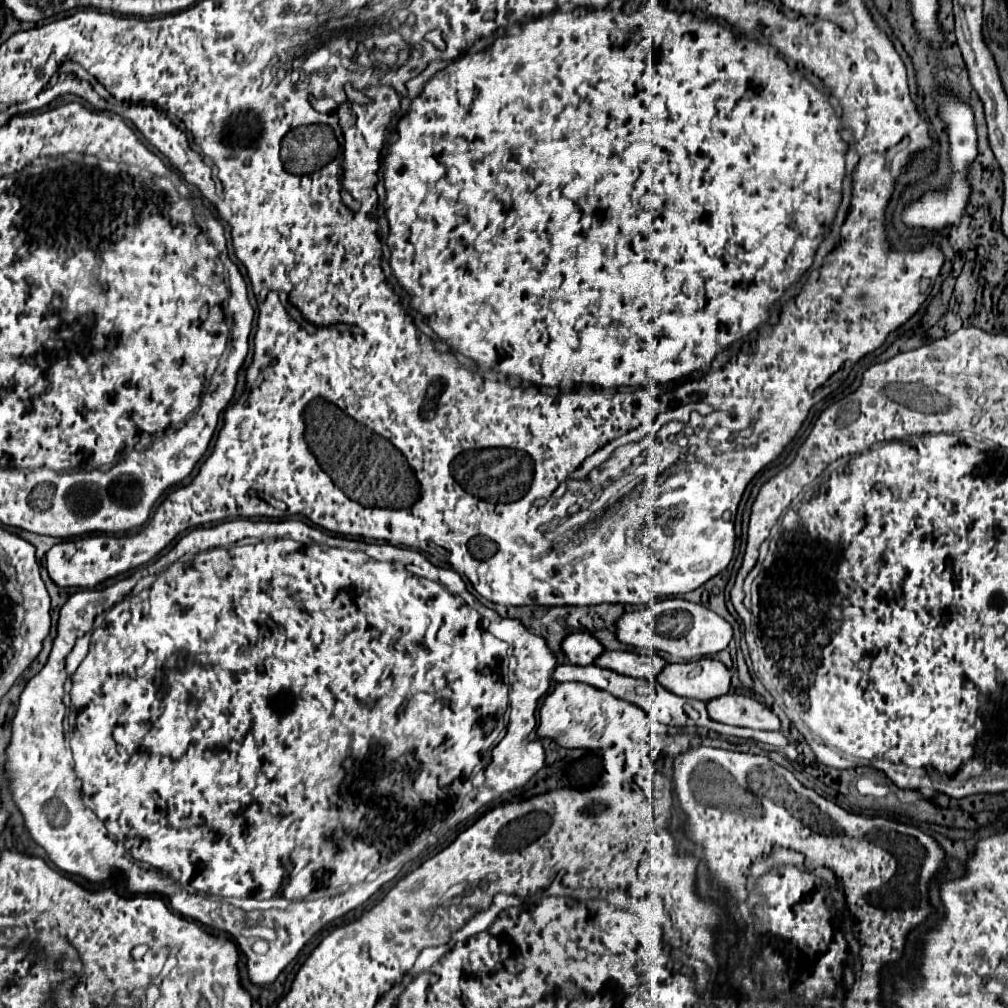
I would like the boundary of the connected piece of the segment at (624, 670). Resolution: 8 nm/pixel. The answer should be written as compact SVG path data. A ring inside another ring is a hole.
M603 651L595 659L595 665L629 677L655 679L655 675L663 669L665 659L659 655L641 655L633 651Z

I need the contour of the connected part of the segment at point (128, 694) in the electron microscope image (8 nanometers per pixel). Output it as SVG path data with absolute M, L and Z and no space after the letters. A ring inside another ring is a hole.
M238 518L238 519L235 519L235 520L227 520L227 521L223 521L223 522L221 522L221 523L219 523L219 524L218 524L218 525L216 525L216 526L212 526L212 527L203 527L203 526L202 526L202 527L198 527L198 528L195 528L195 529L193 529L193 530L192 530L192 531L190 531L190 532L189 532L189 535L184 535L184 536L183 536L183 537L181 537L181 539L179 539L179 541L177 541L177 543L175 543L175 546L174 546L174 547L173 547L173 548L172 548L172 549L171 549L171 550L170 550L170 551L169 551L169 552L168 552L168 553L166 553L166 554L165 554L165 555L163 555L163 556L161 556L161 557L160 557L160 558L159 558L159 559L158 559L158 560L157 560L157 561L155 561L155 562L154 562L154 563L152 563L152 564L151 564L151 565L148 565L148 566L145 566L145 567L141 567L141 568L139 568L139 569L137 569L137 570L136 570L136 571L135 571L135 572L134 572L134 573L133 573L133 575L131 575L131 576L129 576L129 577L127 577L127 579L121 579L121 581L117 581L117 583L115 583L115 585L111 585L111 587L107 587L107 589L103 589L103 591L79 591L79 593L75 593L75 595L71 595L71 597L69 597L69 599L67 599L67 603L65 603L65 605L63 605L63 607L61 607L61 613L59 613L59 623L57 623L57 637L55 637L55 641L53 641L53 649L51 649L51 655L49 655L49 659L47 659L47 663L45 663L45 667L43 667L43 669L41 669L41 671L39 671L39 673L37 673L37 675L35 675L35 677L33 677L33 679L29 679L29 681L27 681L27 685L25 685L25 689L23 689L23 693L21 693L21 701L19 701L19 709L17 709L17 715L15 715L15 719L13 719L13 725L11 725L11 741L9 741L9 745L7 745L7 749L5 749L5 755L7 755L7 759L5 759L5 777L7 777L7 781L9 781L9 791L11 791L11 797L13 797L13 801L15 801L15 805L17 805L17 807L19 807L19 811L21 811L21 813L23 813L23 819L25 819L25 825L27 825L27 829L29 829L29 833L31 833L31 837L33 837L33 839L35 839L35 841L37 841L37 843L39 843L39 845L41 845L41 847L43 847L43 849L45 849L45 851L47 851L47 855L49 855L49 859L51 859L51 861L53 861L53 863L55 863L55 865L57 865L57 867L59 867L59 869L61 869L61 871L65 871L65 873L71 873L71 875L81 875L81 877L85 877L85 879L89 879L89 881L93 881L93 883L101 883L101 881L105 881L105 879L111 879L111 877L113 877L113 873L115 873L115 871L117 871L117 873L121 873L121 877L123 877L123 879L125 879L125 883L127 883L127 887L129 887L129 891L131 891L131 893L161 893L161 895L165 895L165 897L169 897L169 901L171 901L171 907L173 907L173 909L175 909L175 911L177 911L177 913L181 913L181 915L185 915L185 917L189 917L189 919L195 919L195 921L201 921L201 923L205 923L205 925L209 925L209 927L213 927L213 929L217 929L217 930L222 930L222 932L223 932L223 933L225 933L225 934L230 934L230 933L231 933L231 937L232 937L232 939L233 939L233 940L234 940L234 941L237 941L237 945L239 945L239 947L241 947L241 951L243 951L243 953L245 953L245 955L247 955L247 969L249 969L249 979L251 979L251 981L253 981L253 983L257 983L257 985L265 985L265 983L273 983L273 981L275 981L275 979L277 979L277 975L279 975L279 973L281 973L281 971L283 971L283 969L285 969L285 967L287 967L287 963L289 963L289 961L293 961L293 959L295 959L295 955L297 955L297 953L299 953L299 949L301 949L301 947L303 947L303 945L305 945L305 943L307 943L307 941L309 941L309 939L311 939L311 937L313 937L313 935L315 935L315 933L317 933L317 931L319 931L319 929L321 929L321 927L323 927L323 925L325 925L325 923L329 923L329 921L333 921L333 919L337 919L337 917L341 917L341 915L345 915L345 913L347 913L347 911L351 911L351 909L355 909L355 907L359 907L359 905L361 905L361 903L363 903L363 901L367 901L367 899L369 899L369 897L371 897L371 895L373 895L373 893L375 893L375 891L377 891L377 889L379 889L379 887L381 887L381 885L383 885L383 883L387 883L387 881L391 881L391 879L393 879L393 878L395 878L395 877L396 877L396 876L397 876L397 875L398 875L398 874L397 874L397 871L399 871L399 867L395 867L395 869L393 869L393 871L385 871L385 873L381 873L381 875L379 875L379 877L377 877L377 879L375 879L375 881L367 881L367 877L369 877L369 873L371 873L371 871L375 871L375 869L381 869L381 867L385 867L385 865L387 865L387 863L389 863L389 861L391 861L391 859L393 859L393 857L397 857L397 855L399 855L399 853L407 853L407 849L409 849L409 847L411 847L411 845L413 845L413 843L415 843L415 844L417 844L417 845L418 845L418 846L419 846L419 849L418 849L418 850L417 850L417 855L415 855L415 856L416 856L416 857L417 857L417 856L418 856L418 855L419 855L419 854L420 854L420 853L421 853L421 852L423 852L423 851L424 851L424 850L425 850L425 849L426 849L426 848L423 848L423 849L422 849L422 846L421 846L421 847L420 847L420 845L419 845L419 844L420 844L420 843L418 843L418 842L417 842L417 841L418 841L418 838L421 838L421 836L423 836L423 834L422 834L422 833L423 833L423 831L431 831L431 829L437 829L437 827L441 827L441 823L443 823L443 821L445 821L445 817L447 817L447 815L451 815L451 813L453 813L453 811L455 811L455 807L457 807L457 805L461 805L461 801L463 801L463 797L465 797L465 795L467 795L467 793L469 793L469 791L471 791L471 789L473 789L473 785L474 785L474 787L475 787L475 788L479 788L479 787L480 787L480 786L482 786L482 785L483 785L483 784L484 784L484 783L485 783L485 789L479 789L479 793L477 793L477 797L475 797L475 799L473 799L473 803L475 803L475 807L481 807L481 805L485 805L485 803L489 803L489 801L491 801L491 799L495 799L495 797L499 797L499 795L503 795L503 793L507 793L507 791L513 791L513 789L519 789L519 787L523 787L523 785L525 785L525 783L527 783L527 781L529 781L529 779L531 779L531 777L533 777L533 775L535 775L535 773L537 773L537 771L539 771L539 769L541 769L541 767L543 767L543 765L545 765L545 751L543 751L543 747L541 747L541 741L529 741L529 737L531 737L531 735L533 735L533 731L535 731L535 727L537 727L537 721L535 721L535 707L537 707L537 699L539 699L539 697L541 697L541 695L545 695L545 691L547 691L547 689L549 689L549 681L551 681L551 675L553 675L553 669L555 669L555 665L557 665L557 659L555 659L555 655L553 655L553 653L551 653L551 651L549 651L549 647L547 647L547 645L545 645L545 639L543 639L543 637L539 637L539 635L535 635L535 633L531 633L531 631L529 631L529 629L527 629L527 627L525 627L525 625L523 625L523 623L521 623L521 621L517 621L517 619L503 619L503 617L499 617L499 615L497 615L497 613L495 613L495 611L493 611L493 609L489 609L489 607L485 607L485 605L481 605L481 603L479 603L479 601L477 601L477 599L475 599L475 597L473 597L473 595L471 595L471 593L469 593L469 591L467 591L467 587L465 587L465 583L463 583L463 579L461 579L461 577L459 577L459 575L457 575L457 573L455 573L455 571L453 571L453 569L441 569L441 567L435 567L435 565L431 565L431 563L429 563L429 561L427 561L427 559L425 559L425 557L423 557L423 555L421 555L421 553L419 553L419 551L413 551L413 549L403 549L403 547L393 547L393 545L387 545L387 543L367 543L367 545L365 545L365 543L363 543L363 541L357 541L357 547L359 547L359 549L361 549L361 551L347 551L347 549L351 549L351 547L353 547L353 541L345 541L345 539L343 539L343 537L337 537L337 535L329 535L329 533L323 533L323 531L317 531L317 529L315 529L315 527L309 527L309 525L303 525L303 523L301 523L301 521L275 521L275 520L271 520L271 521L270 521L270 520L269 520L269 521L258 521L258 522L256 522L256 521L252 521L252 520L250 520L250 519L248 519L248 518L247 518L247 519L246 519L246 518ZM293 525L295 525L295 527L297 527L297 531L299 531L299 527L303 527L303 533L301 533L301 535L293 535L293 533L283 533L283 531L287 531L287 529L293 529ZM377 559L405 559L405 563L397 563L397 561L377 561ZM145 575L155 575L155 581L153 581L153 583L151 583L151 585L149 585L149 587L145 587L145 589L141 589L141 591L139 591L139 593L137 593L137 595L127 595L127 593L129 593L129 591L131 591L131 589L133 589L133 587L135 587L135 583L137 583L137 581L139 581L139 580L140 580L140 579L141 579L141 578L142 578L142 577L143 577L143 576L145 576ZM439 583L453 583L453 595L449 595L449 591L445 591L445 589L443 589L443 587L441 587L441 585L439 585ZM163 595L167 595L167 601L169 601L169 605L167 605L167 607L163 607ZM101 611L107 611L107 613L105 613L105 621L103 621L103 623L101 623L101 625L99 625L99 627L95 627L95 629L93 629L93 623L95 623L95 617L97 617L97 615L99 615L99 613L101 613ZM507 654L508 654L508 656L509 656L509 666L508 666L508 668L509 668L509 669L510 669L510 670L509 670L509 673L513 673L513 675L512 675L512 677L510 677L510 678L509 678L509 680L508 680L508 681L509 681L509 682L512 682L512 684L513 684L513 685L511 685L511 690L510 690L510 691L509 691L509 685L507 685ZM64 730L65 730L65 732L68 732L68 731L69 731L69 737L71 737L71 741L69 741L69 743L71 743L71 751L73 751L73 757L71 757L71 751L69 751L69 745L67 745L67 741L65 741L65 733L64 733ZM499 733L500 733L500 734L505 734L505 737L503 737L503 739L501 739L501 741L499 741L499 743L497 743L497 745L495 745L495 741L497 741L497 737L499 737ZM137 859L139 859L139 861L145 861L145 863L149 863L149 865L153 865L153 867L155 867L155 869L159 869L159 871L153 871L153 867L149 867L149 869L145 869L145 867L143 867L143 863L137 863ZM205 893L209 893L209 895L223 895L223 897L227 897L227 895L233 895L233 897L255 897L255 899L271 899L271 897L287 897L287 901L289 901L289 907L287 907L287 909L285 909L285 910L279 910L279 909L274 909L274 908L273 908L273 909L269 909L269 910L265 910L265 911L262 911L262 912L261 912L261 911L259 911L259 910L254 910L254 914L253 914L253 911L251 911L251 912L250 912L250 913L247 913L247 912L245 912L245 911L243 911L243 909L240 909L240 908L237 908L237 907L233 907L233 905L227 905L227 903L221 903L221 901L213 901L213 899L209 899L209 895L205 895ZM259 939L265 939L265 941L267 941L267 945L269 945L269 947L267 947L267 953L259 953L259 951L253 951L253 949L251 949L251 947L253 947L253 945L255 945L255 943L257 943L257 941L259 941Z

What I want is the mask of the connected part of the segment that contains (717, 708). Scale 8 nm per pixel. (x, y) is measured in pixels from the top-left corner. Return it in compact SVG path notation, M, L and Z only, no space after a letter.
M727 693L717 699L711 699L707 703L707 711L709 711L709 717L719 723L779 731L777 715L765 705L761 705L759 701L755 701L753 697Z

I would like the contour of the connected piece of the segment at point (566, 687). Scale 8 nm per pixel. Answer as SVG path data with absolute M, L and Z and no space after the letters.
M565 681L557 683L555 689L549 695L545 695L543 705L539 709L539 717L541 717L541 725L537 729L539 737L551 737L561 747L569 749L575 747L603 749L613 745L619 737L631 735L645 721L645 711L593 685Z

